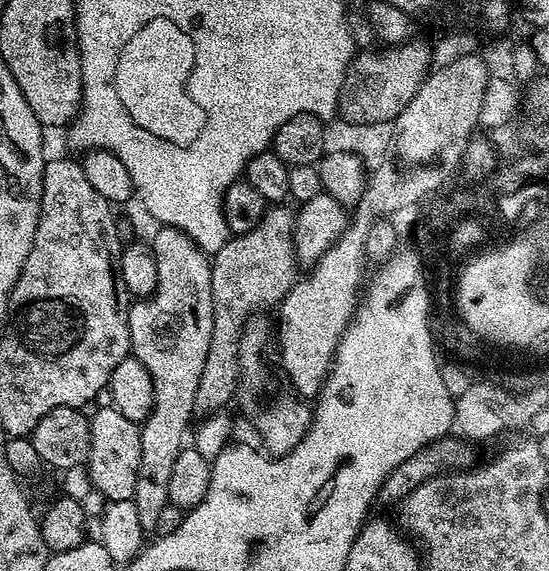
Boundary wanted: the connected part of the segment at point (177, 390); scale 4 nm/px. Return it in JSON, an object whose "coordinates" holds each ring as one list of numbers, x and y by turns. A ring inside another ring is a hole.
{"coordinates":[[165,226,152,239,156,258,156,290,129,305,128,330,130,351,148,370,154,402,140,427,140,466,136,470,134,505,140,514,143,533,154,532,164,506,169,504,168,486,176,454,188,440,188,429,195,419,194,402,203,373,204,358,212,342,212,274,211,257,175,228]]}

